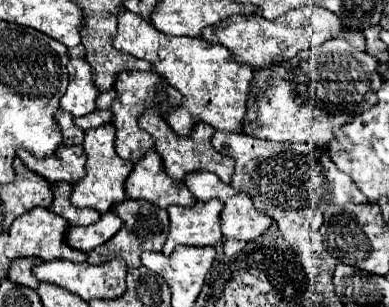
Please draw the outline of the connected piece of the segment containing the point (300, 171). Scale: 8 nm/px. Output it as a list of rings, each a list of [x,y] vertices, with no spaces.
[[[216,131],[212,135],[212,147],[236,161],[230,185],[238,191],[248,193],[256,209],[270,215],[280,225],[284,239],[302,255],[320,255],[324,251],[320,227],[324,223],[322,209],[326,205],[342,207],[346,203],[366,201],[366,197],[362,197],[356,189],[354,181],[346,173],[342,173],[326,153],[314,159],[312,165],[310,145],[306,143],[272,143],[244,133]]]

